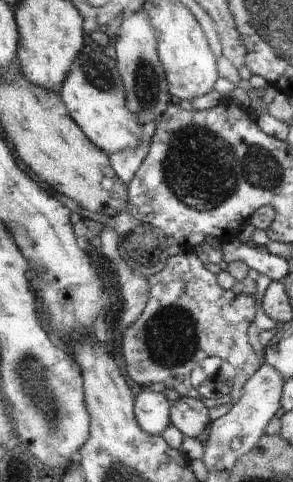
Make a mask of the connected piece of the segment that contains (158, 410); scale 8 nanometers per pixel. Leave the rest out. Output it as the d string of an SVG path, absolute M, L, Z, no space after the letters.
M145 388L136 395L135 416L139 426L149 436L161 435L171 426L171 406L173 401L169 400L163 392L155 392Z

